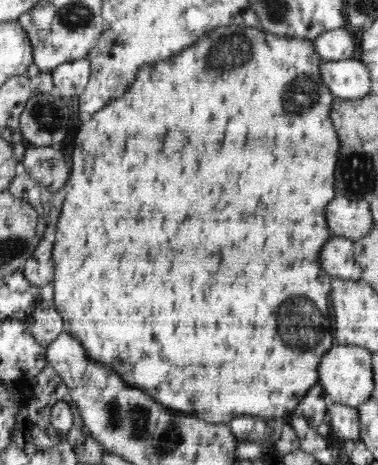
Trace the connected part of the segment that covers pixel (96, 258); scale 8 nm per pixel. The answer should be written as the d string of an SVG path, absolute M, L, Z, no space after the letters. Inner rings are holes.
M227 26L217 27L213 31L207 32L205 35L199 37L192 47L183 49L177 56L170 56L169 60L161 61L157 64L145 65L144 68L137 71L137 80L131 85L127 92L121 95L121 101L117 101L117 105L109 105L109 109L105 109L105 113L97 113L97 117L89 119L87 123L81 125L81 129L78 130L73 154L71 167L73 171L70 171L71 177L64 186L66 192L65 200L63 201L61 217L58 218L56 223L56 237L54 247L52 250L52 260L54 261L54 276L51 281L54 291L54 303L55 310L59 313L59 316L63 319L64 331L69 336L73 336L82 345L82 349L86 352L86 355L96 361L97 364L106 365L109 367L125 384L135 387L135 389L143 389L149 397L153 397L159 405L167 407L167 409L173 412L182 412L184 415L191 416L192 414L197 416L202 421L208 421L213 424L227 424L227 421L235 419L235 417L241 417L241 415L253 415L258 419L271 420L277 417L288 418L287 415L298 409L302 416L306 419L309 425L318 427L321 423L327 421L327 406L328 398L325 390L318 383L318 361L324 353L327 353L333 345L333 331L334 327L334 313L331 312L330 306L330 281L331 277L325 270L319 265L320 255L322 249L321 245L325 245L325 241L330 239L331 233L327 229L327 223L325 223L325 205L335 197L335 185L333 185L333 171L335 171L335 161L338 157L338 135L335 128L329 119L330 105L334 100L334 96L329 91L329 88L322 83L320 76L320 69L318 65L322 59L317 55L312 47L312 42L309 39L298 39L298 37L281 37L274 35L274 33L266 32L264 29L256 27L239 27L239 26ZM153 111L157 117L159 111L163 111L163 129L159 129L155 133L153 139L149 141L143 141L145 145L157 145L161 143L161 137L169 131L181 131L183 133L183 151L173 151L173 153L165 153L165 151L127 151L127 143L137 137L137 129L135 129L135 123L139 123L139 119L143 121L143 115L141 113L149 113Z

